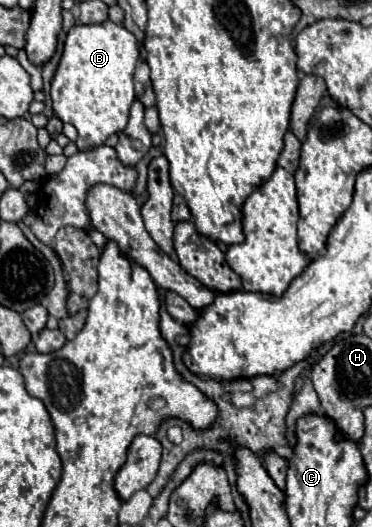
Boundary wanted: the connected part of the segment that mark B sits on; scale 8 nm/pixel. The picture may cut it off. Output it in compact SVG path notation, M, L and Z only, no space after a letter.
M103 21L97 25L73 25L67 33L63 55L51 83L53 111L63 123L75 125L81 151L99 147L109 135L121 133L129 121L129 107L135 99L133 73L139 49L137 39L123 25Z

